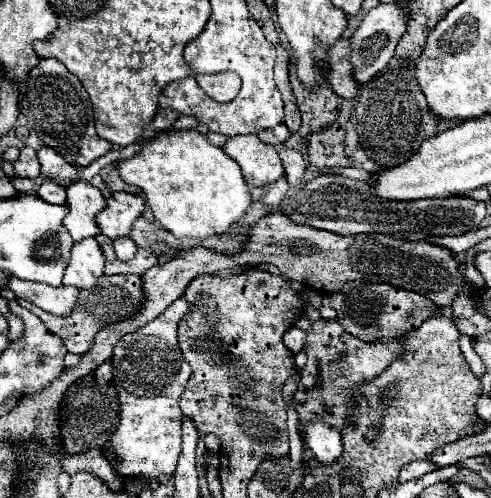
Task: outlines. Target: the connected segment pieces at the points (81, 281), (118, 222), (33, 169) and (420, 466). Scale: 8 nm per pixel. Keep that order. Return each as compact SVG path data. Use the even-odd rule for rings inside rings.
M84 238L80 242L74 242L64 272L64 284L76 288L92 288L102 276L104 262L106 258L94 238Z
M114 192L106 200L106 208L96 214L96 222L108 238L116 240L120 236L128 236L134 220L144 212L144 198L128 192Z
M22 148L18 160L14 162L12 178L36 178L40 174L40 164L34 148Z
M424 460L424 462L410 462L406 464L402 470L400 470L400 482L408 482L408 480L414 480L414 478L422 478L424 474L436 470L436 464Z

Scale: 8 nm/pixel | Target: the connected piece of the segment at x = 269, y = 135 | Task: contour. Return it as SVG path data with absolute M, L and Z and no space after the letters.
M278 124L278 126L268 128L268 130L260 130L260 134L258 134L258 138L260 138L262 142L272 144L272 146L284 144L284 142L288 140L288 136L290 136L290 130L288 130L284 124Z

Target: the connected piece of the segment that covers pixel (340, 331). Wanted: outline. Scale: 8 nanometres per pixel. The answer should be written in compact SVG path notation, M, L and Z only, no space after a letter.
M318 320L306 332L302 350L306 352L308 360L300 372L300 386L294 394L294 408L300 420L326 422L328 426L342 430L342 426L346 426L346 416L352 410L350 394L356 390L358 382L372 380L382 370L386 370L396 356L400 356L400 342L390 340L368 344L348 334L336 320Z

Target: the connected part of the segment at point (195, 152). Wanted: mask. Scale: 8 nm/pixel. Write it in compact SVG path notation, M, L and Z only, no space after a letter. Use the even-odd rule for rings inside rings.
M170 128L166 132L158 132L142 144L138 154L118 164L118 174L126 184L134 184L146 194L146 202L150 204L154 218L176 238L208 238L212 234L226 234L252 204L240 166L224 154L222 148L212 146L210 140L198 130Z

